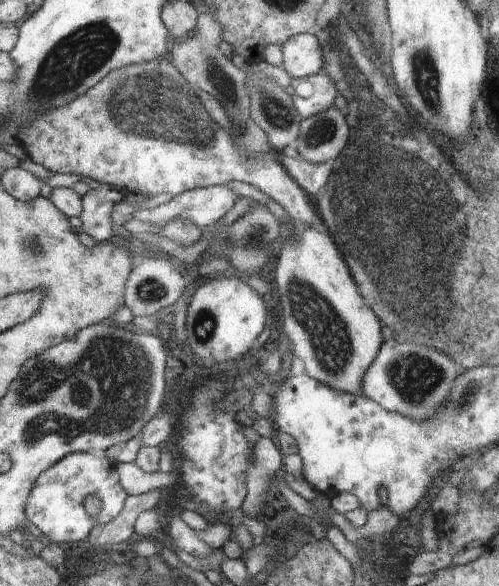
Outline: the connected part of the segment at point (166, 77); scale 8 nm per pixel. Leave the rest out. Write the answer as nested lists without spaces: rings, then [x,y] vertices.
[[[167,58],[159,59],[159,61],[135,63],[135,65],[127,65],[127,67],[121,67],[121,69],[111,71],[111,74],[108,74],[102,82],[91,87],[86,94],[79,95],[79,98],[75,99],[75,102],[65,103],[63,107],[57,107],[57,109],[53,109],[53,111],[41,113],[41,115],[35,115],[31,121],[27,121],[27,123],[19,129],[17,144],[27,150],[27,155],[33,162],[47,168],[53,172],[53,174],[81,175],[98,181],[101,184],[117,187],[121,189],[125,195],[141,194],[144,196],[157,196],[161,193],[168,193],[174,198],[183,194],[185,191],[197,189],[197,187],[224,185],[235,180],[253,185],[253,187],[256,187],[258,190],[265,192],[275,203],[279,203],[279,205],[285,209],[287,216],[297,226],[311,227],[311,225],[315,225],[315,223],[322,222],[320,214],[315,212],[308,197],[306,197],[305,191],[299,187],[299,183],[295,183],[295,179],[290,179],[289,173],[283,169],[283,165],[281,161],[279,161],[279,156],[274,154],[274,152],[257,156],[243,155],[243,153],[235,147],[235,141],[231,139],[229,129],[225,129],[225,127],[221,127],[219,123],[215,123],[215,119],[207,113],[205,107],[203,107],[203,103],[199,100],[197,90],[185,80],[185,77],[179,73],[177,67]]]

